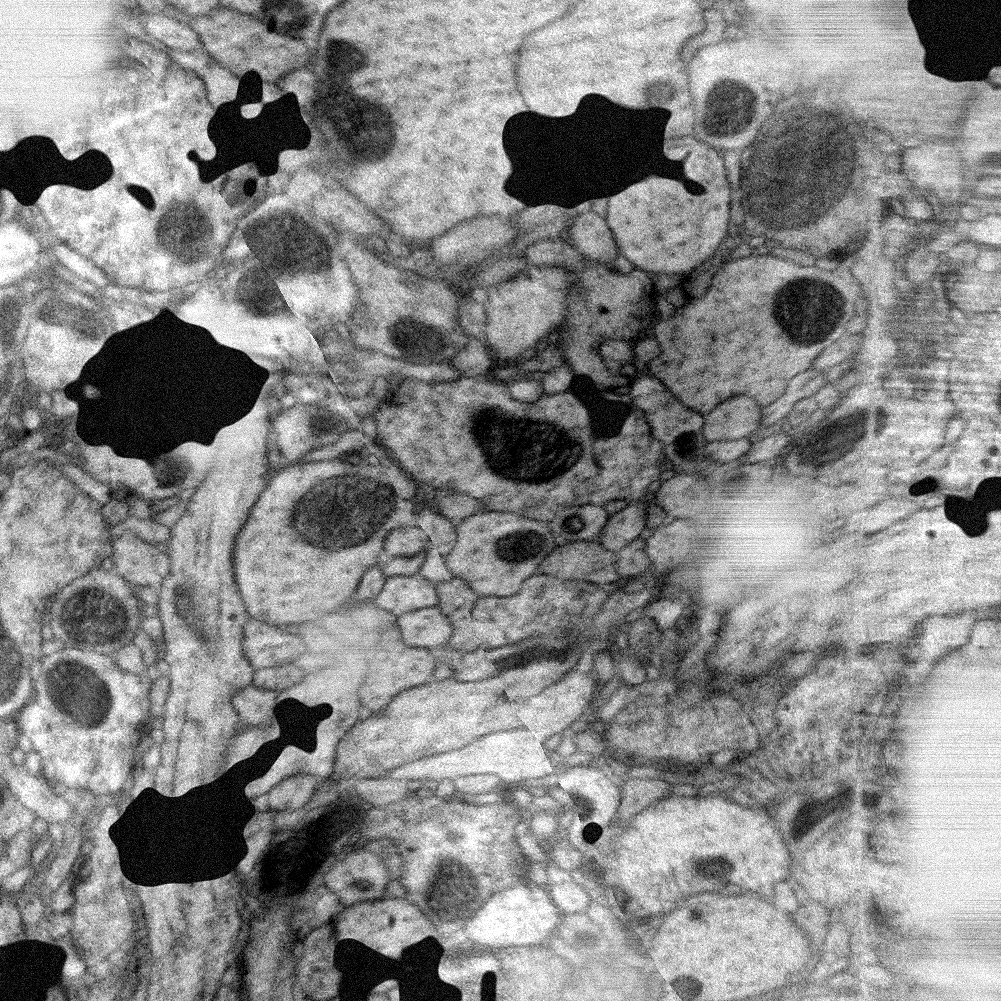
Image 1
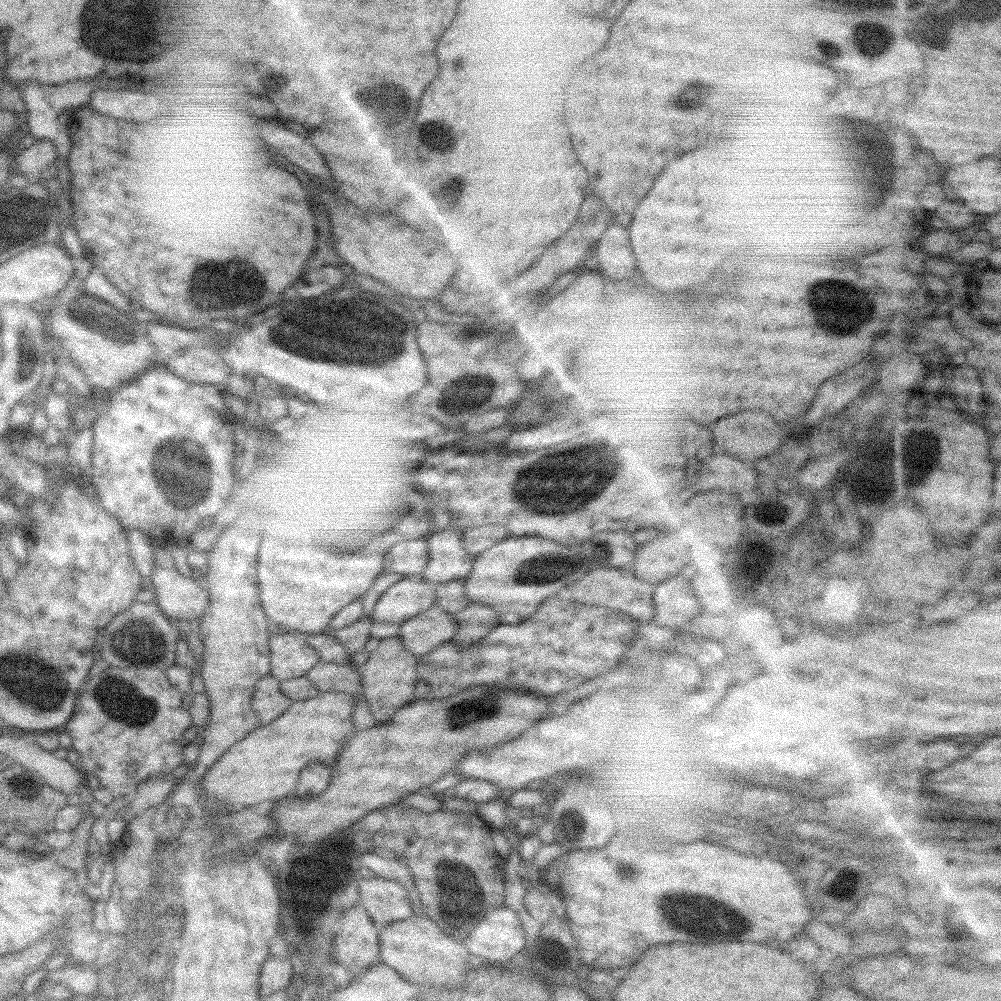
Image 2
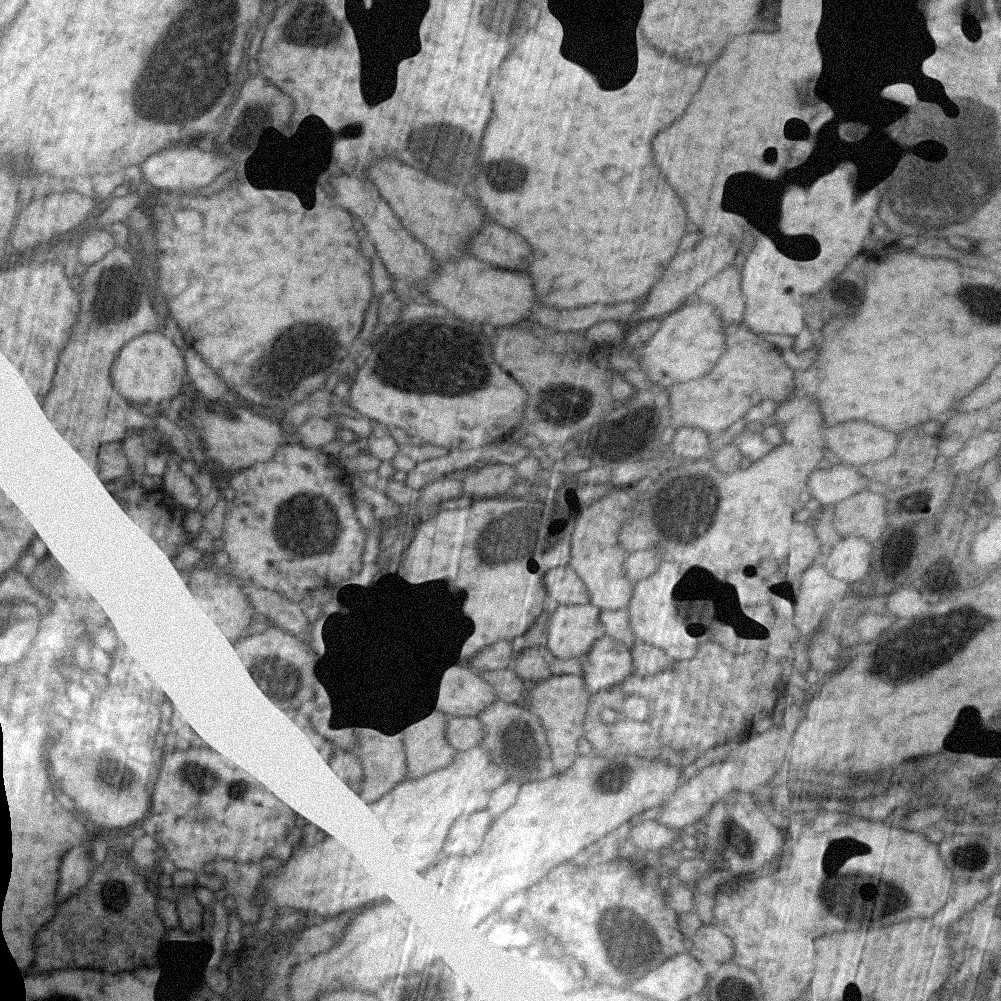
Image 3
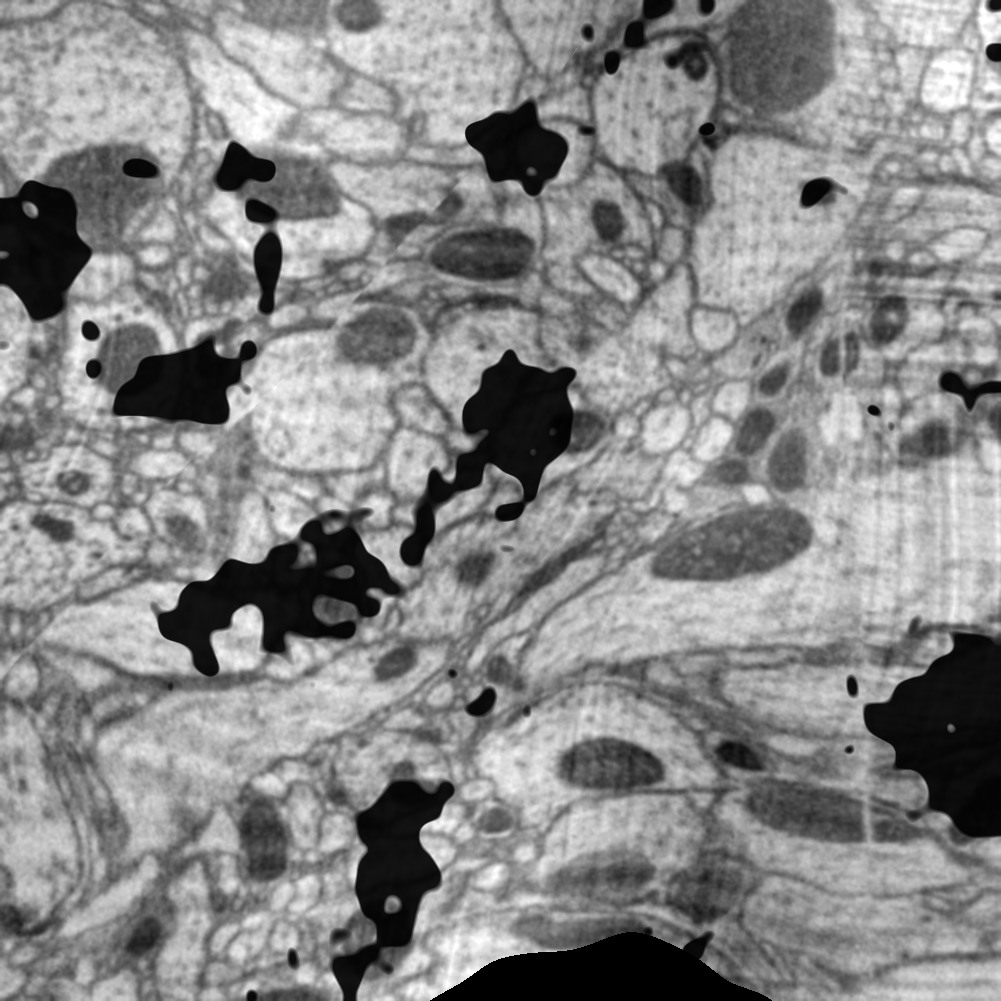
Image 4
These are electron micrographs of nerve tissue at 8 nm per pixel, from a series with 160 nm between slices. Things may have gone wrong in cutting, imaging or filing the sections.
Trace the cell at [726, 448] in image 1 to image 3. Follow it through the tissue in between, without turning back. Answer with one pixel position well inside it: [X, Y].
[833, 485]

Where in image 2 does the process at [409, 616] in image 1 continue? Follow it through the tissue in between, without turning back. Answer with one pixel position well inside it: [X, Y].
[423, 634]

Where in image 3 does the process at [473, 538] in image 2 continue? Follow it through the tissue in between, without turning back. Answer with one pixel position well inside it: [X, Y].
[641, 564]

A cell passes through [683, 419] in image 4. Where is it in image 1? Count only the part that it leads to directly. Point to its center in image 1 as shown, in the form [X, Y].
[624, 528]

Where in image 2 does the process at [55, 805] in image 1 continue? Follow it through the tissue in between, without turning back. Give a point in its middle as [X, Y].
[63, 776]

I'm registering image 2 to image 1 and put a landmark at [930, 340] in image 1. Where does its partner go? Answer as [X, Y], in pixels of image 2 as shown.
[953, 346]

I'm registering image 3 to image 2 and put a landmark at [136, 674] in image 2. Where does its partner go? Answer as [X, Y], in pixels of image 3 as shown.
[214, 759]

